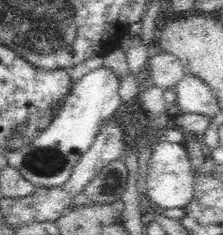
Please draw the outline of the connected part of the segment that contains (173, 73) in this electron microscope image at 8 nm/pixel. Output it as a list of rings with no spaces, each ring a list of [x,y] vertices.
[[[155,49],[146,66],[154,85],[161,89],[174,89],[186,74],[181,60],[172,53]]]

